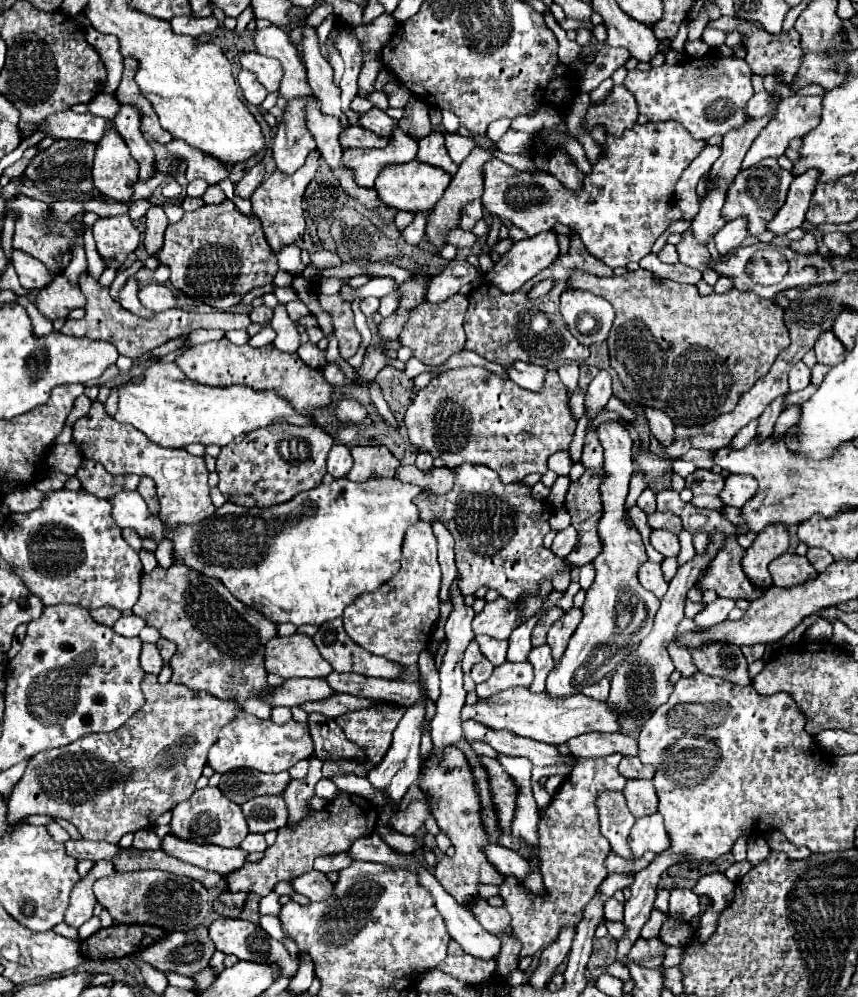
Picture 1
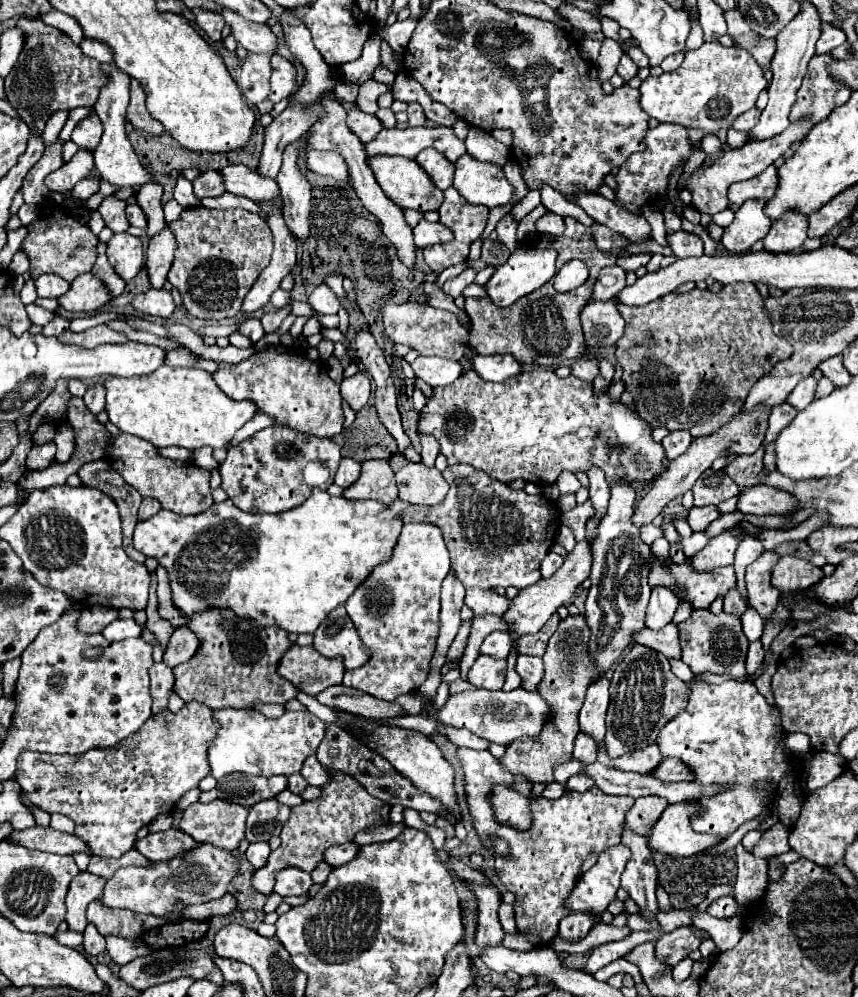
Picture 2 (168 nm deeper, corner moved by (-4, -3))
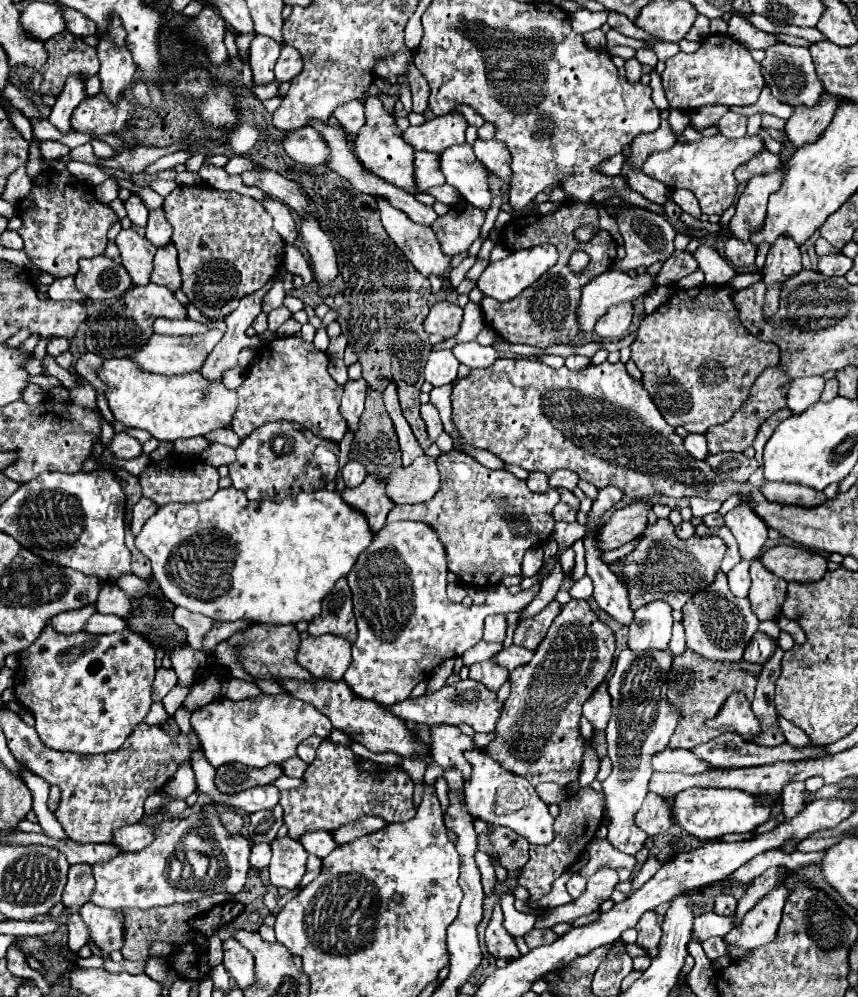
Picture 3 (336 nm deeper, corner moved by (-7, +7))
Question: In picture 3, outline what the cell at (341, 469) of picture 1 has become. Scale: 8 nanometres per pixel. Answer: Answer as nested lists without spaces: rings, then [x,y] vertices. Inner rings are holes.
[[[349,461],[345,467],[343,467],[343,481],[345,481],[345,487],[357,487],[361,485],[361,481],[365,481],[367,477],[367,471],[361,463],[357,461]]]

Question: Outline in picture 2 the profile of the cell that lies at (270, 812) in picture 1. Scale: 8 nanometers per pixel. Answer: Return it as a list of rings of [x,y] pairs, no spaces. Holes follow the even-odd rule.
[[[264,799],[250,807],[246,819],[246,839],[250,843],[268,841],[274,835],[280,835],[286,819],[290,817],[290,807],[278,803],[276,799]]]

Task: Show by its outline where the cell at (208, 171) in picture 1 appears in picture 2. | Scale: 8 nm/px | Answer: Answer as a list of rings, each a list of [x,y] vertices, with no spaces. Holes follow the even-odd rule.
[[[228,165],[218,171],[226,191],[234,195],[244,195],[252,201],[274,201],[280,191],[274,179],[260,177],[256,171],[250,171],[246,165]]]

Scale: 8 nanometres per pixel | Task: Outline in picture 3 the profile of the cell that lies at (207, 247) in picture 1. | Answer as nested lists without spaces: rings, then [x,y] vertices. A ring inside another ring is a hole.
[[[177,185],[163,203],[165,219],[173,227],[173,245],[179,253],[179,269],[183,275],[183,293],[187,299],[209,319],[223,319],[233,313],[241,301],[241,297],[263,289],[269,279],[277,275],[285,257],[285,243],[281,235],[273,229],[273,219],[267,209],[239,193],[219,191],[209,185]]]

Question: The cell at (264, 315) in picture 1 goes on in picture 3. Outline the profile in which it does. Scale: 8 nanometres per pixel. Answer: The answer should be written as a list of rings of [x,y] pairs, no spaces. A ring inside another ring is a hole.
[[[279,307],[279,309],[273,309],[271,313],[269,313],[269,331],[277,331],[287,319],[291,317],[291,311],[287,309],[287,307]]]

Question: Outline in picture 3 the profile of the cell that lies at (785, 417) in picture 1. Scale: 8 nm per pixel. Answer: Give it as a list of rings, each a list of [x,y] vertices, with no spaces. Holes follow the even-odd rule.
[[[743,504],[729,511],[725,515],[725,525],[735,535],[743,559],[751,561],[759,557],[759,551],[767,541],[767,527],[764,521],[759,519],[752,509],[749,509],[749,505]]]

